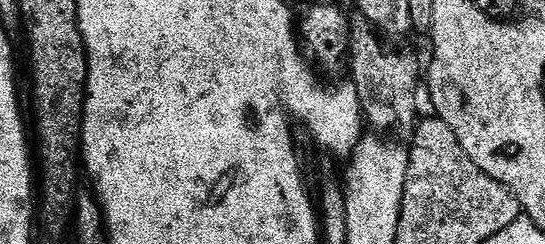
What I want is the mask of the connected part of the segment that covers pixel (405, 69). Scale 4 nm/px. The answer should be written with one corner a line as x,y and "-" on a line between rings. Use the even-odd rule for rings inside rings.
357,17
351,23
351,38
349,51
351,54
351,81
358,87
359,100
365,111
365,118
370,128
377,133
389,133
385,131
401,131
404,127
412,128
418,122
417,115
417,90
423,87
423,67
417,64
413,55
404,55
401,51
392,51
381,44
382,36
378,34
372,23
364,17

